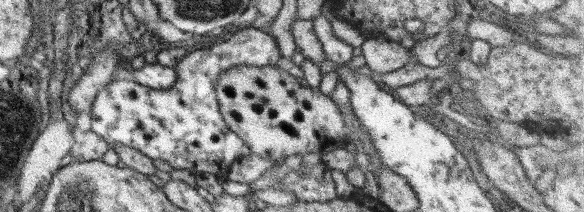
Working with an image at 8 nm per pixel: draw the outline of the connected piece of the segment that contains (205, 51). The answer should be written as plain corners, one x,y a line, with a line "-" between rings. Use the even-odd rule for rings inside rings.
248,25
239,26
228,40
210,46
194,48
172,68
176,73
176,82
170,89
150,89
137,83
112,80
108,85
96,92
89,111
90,131
102,138
110,147
126,146
152,159
166,161
172,168
187,169
198,173
218,171
218,163
224,151
238,151
236,155
248,155
250,151
236,134
230,131
219,112
215,98
214,85
218,81
218,73
224,73
230,67
246,65
246,67
277,67
280,58
275,40
266,30
259,30

